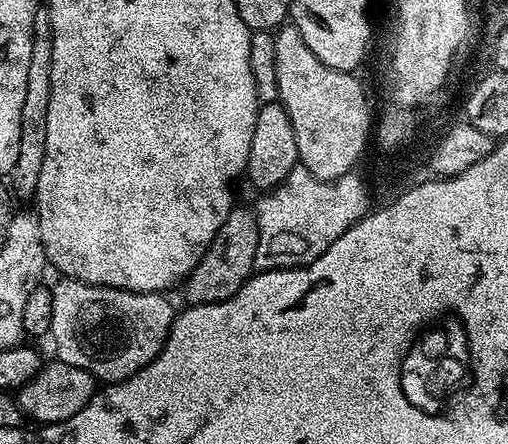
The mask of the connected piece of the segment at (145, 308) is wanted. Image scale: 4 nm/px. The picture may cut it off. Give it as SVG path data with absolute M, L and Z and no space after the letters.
M59 279L51 289L53 295L53 327L50 340L55 340L54 356L73 367L89 371L103 383L118 383L141 371L160 353L167 341L171 324L177 316L174 309L161 293L130 293L124 289L110 289L90 285L84 281Z

